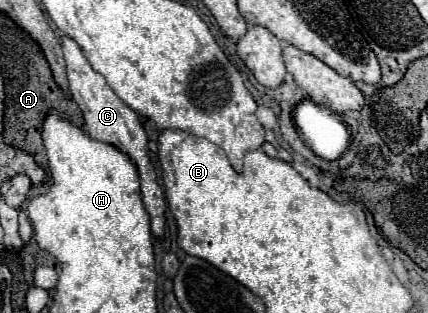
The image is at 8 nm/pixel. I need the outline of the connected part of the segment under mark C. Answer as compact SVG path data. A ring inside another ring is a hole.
M63 36L61 40L63 44L63 54L65 54L65 62L67 62L67 78L69 78L69 90L73 100L79 104L85 124L87 124L87 132L93 140L105 142L115 146L119 152L123 152L125 156L129 156L129 160L135 164L137 174L139 174L139 182L141 182L141 196L143 196L143 204L147 214L151 216L151 232L153 236L163 242L165 240L165 210L167 210L167 200L165 194L157 182L157 174L155 168L151 164L151 156L149 156L149 148L147 148L147 134L139 122L139 114L133 112L105 82L105 78L101 74L97 74L91 64L87 62L87 58L83 56L81 48L77 46L75 40L71 40L69 36Z

